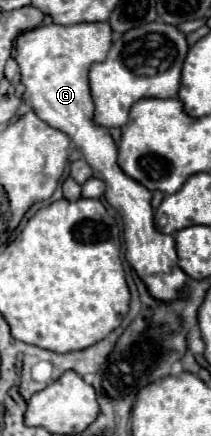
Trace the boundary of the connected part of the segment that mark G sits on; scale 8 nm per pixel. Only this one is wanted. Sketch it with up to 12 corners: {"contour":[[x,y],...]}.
{"contour":[[108,22],[38,26],[16,40],[24,100],[106,184],[126,260],[152,298],[186,284],[152,194],[92,122],[88,68]]}

